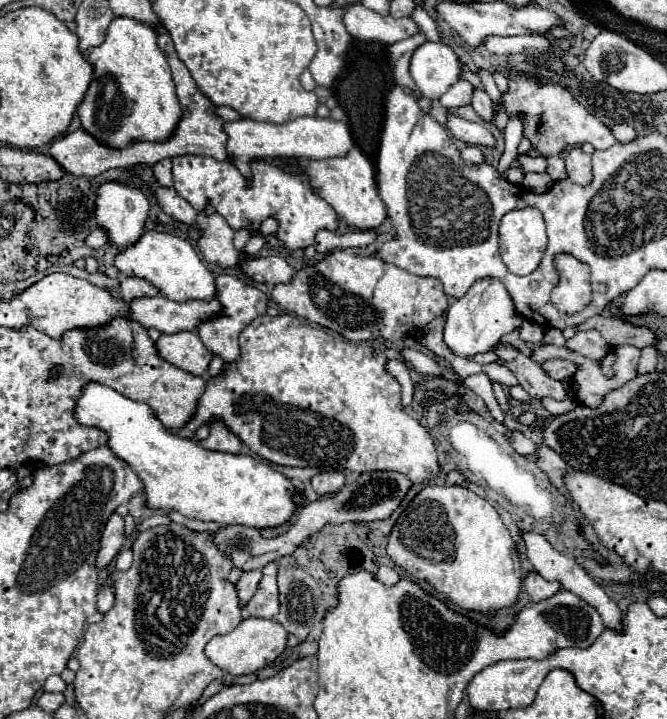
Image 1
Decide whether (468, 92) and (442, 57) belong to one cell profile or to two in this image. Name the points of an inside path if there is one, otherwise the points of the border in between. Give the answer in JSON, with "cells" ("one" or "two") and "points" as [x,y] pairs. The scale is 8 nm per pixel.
{"cells":"two","points":[[439,99],[440,96],[442,96],[442,94],[445,94],[452,86],[456,85],[456,82],[459,82],[461,79]]}

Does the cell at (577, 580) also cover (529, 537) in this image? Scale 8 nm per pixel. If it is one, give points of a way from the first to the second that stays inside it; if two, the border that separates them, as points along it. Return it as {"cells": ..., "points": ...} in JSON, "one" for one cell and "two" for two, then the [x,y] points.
{"cells":"one","points":[[574,580],[559,561]]}

